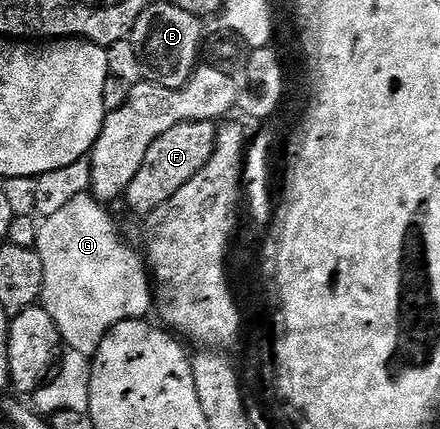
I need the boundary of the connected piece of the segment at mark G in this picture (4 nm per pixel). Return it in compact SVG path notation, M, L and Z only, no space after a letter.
M90 192L74 196L61 211L38 222L34 245L43 272L41 307L49 311L49 319L53 319L57 327L60 342L89 359L94 357L97 347L114 325L146 318L147 312L153 309L153 285L144 260L119 238L110 215L103 209L106 209L104 202L98 201Z

